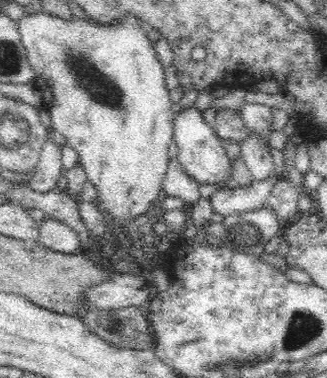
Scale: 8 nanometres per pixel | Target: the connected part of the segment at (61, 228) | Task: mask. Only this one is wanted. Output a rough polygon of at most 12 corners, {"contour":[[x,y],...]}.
{"contour":[[47,218],[39,245],[78,253],[81,239],[66,223]]}

